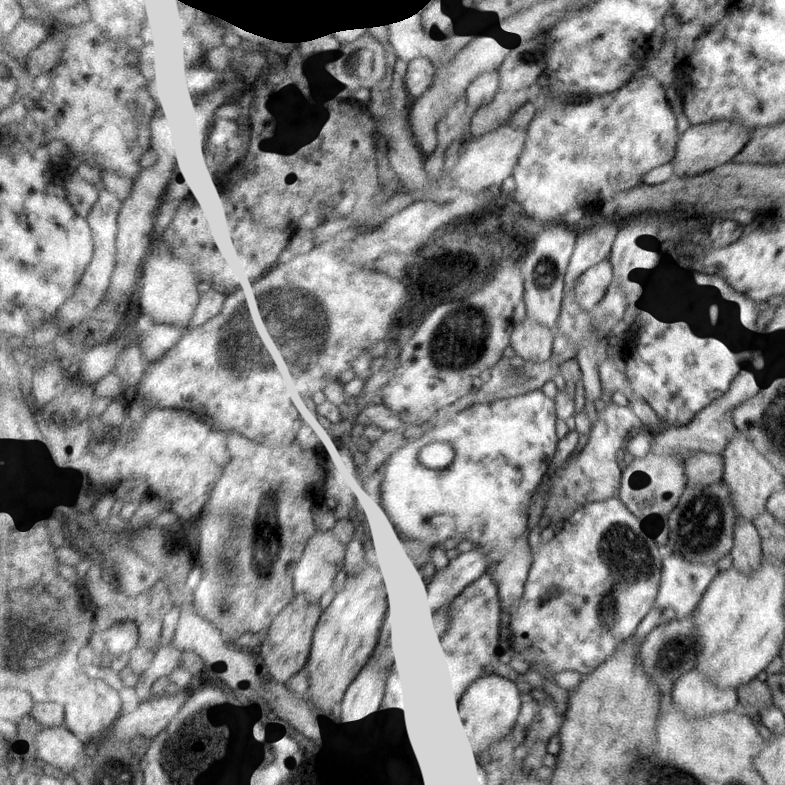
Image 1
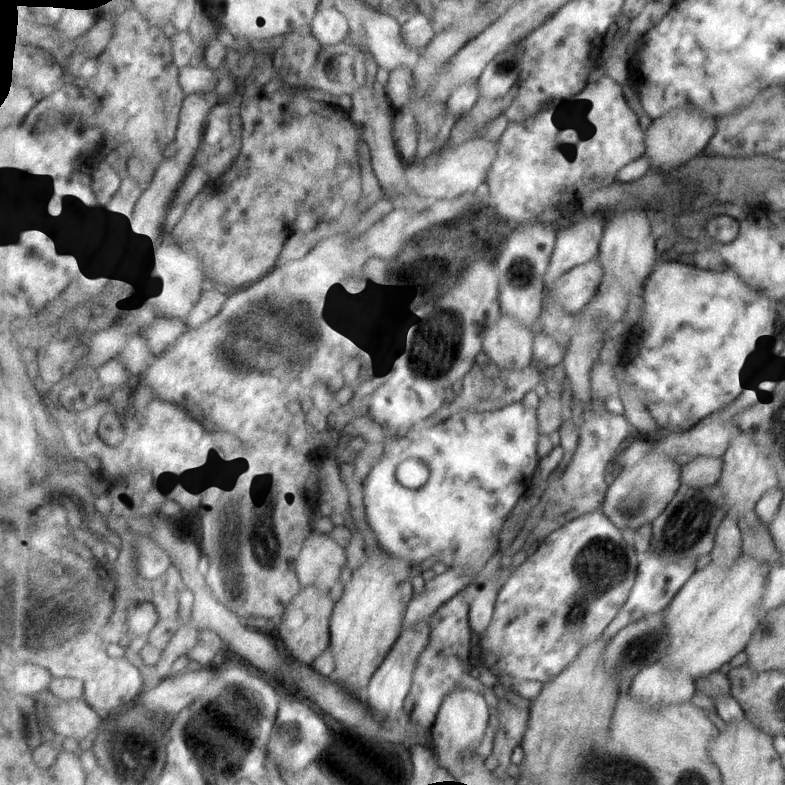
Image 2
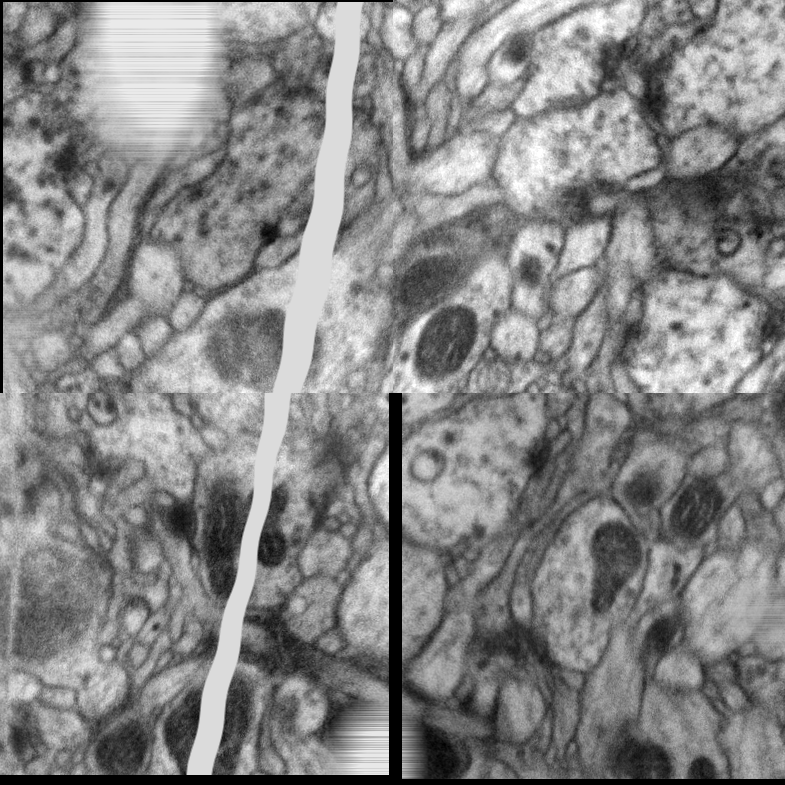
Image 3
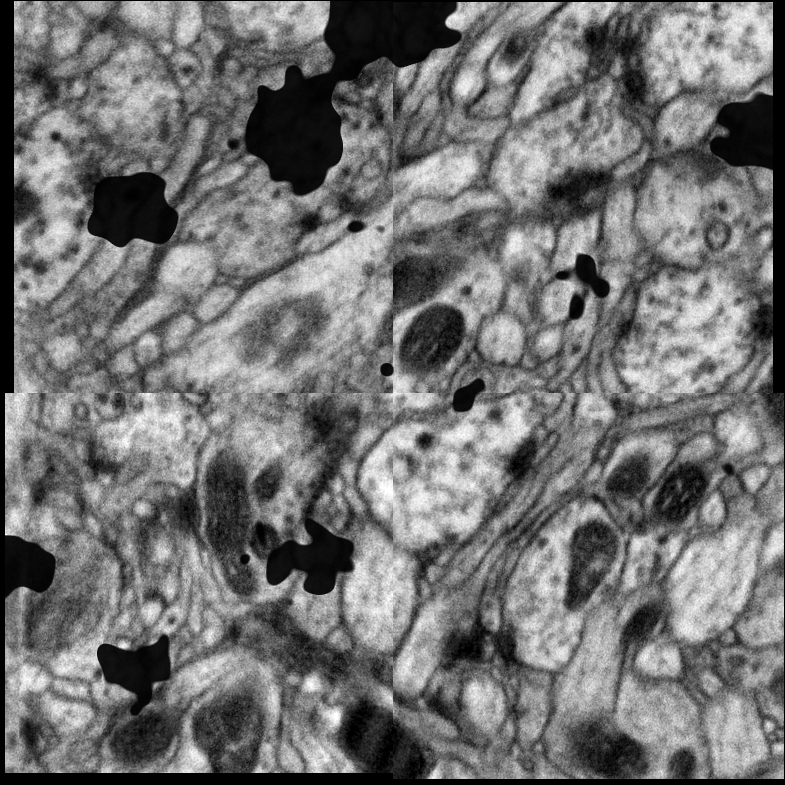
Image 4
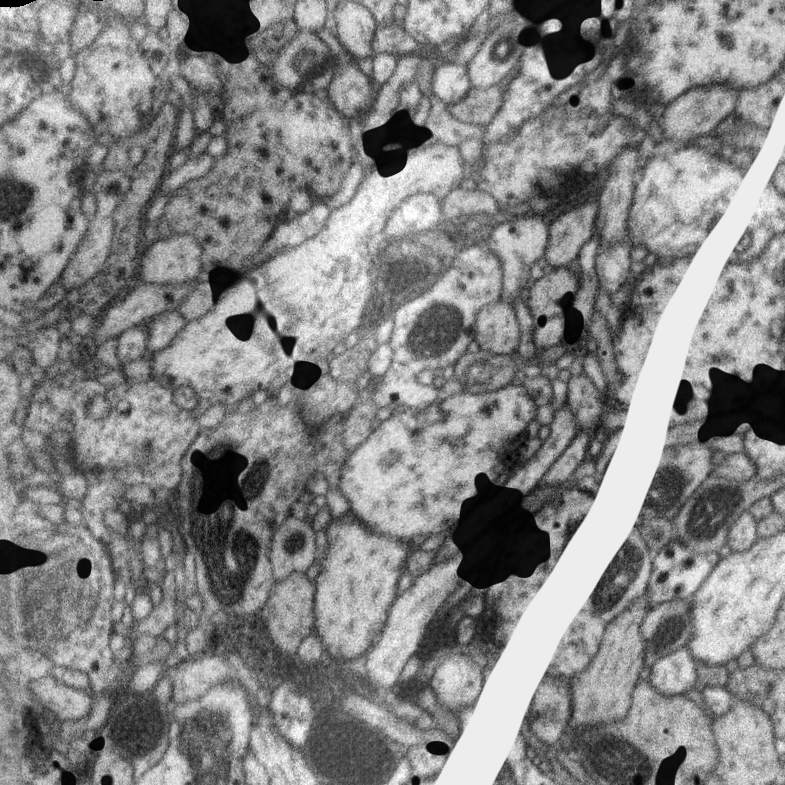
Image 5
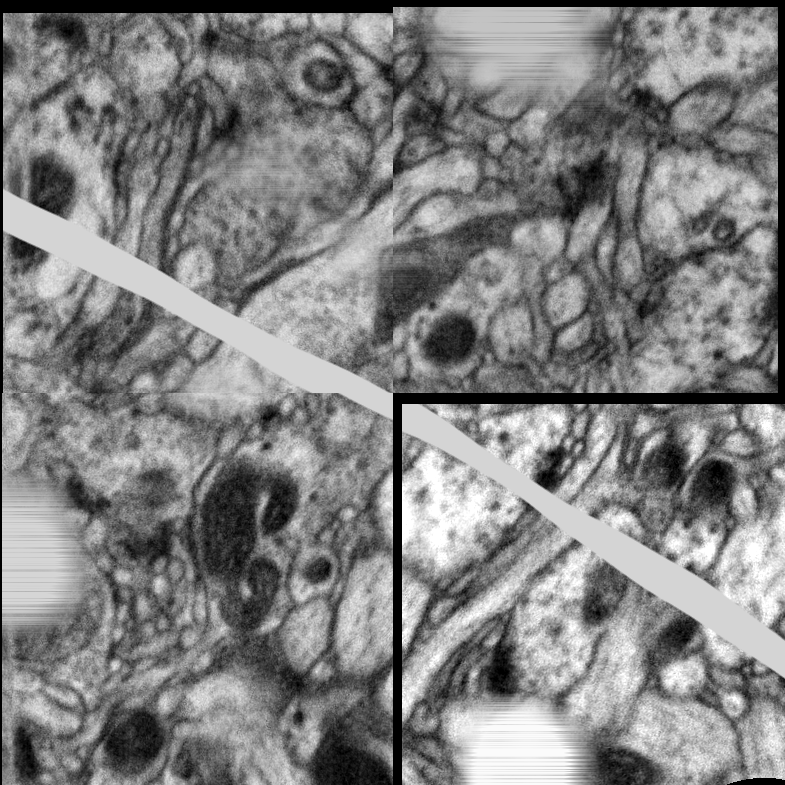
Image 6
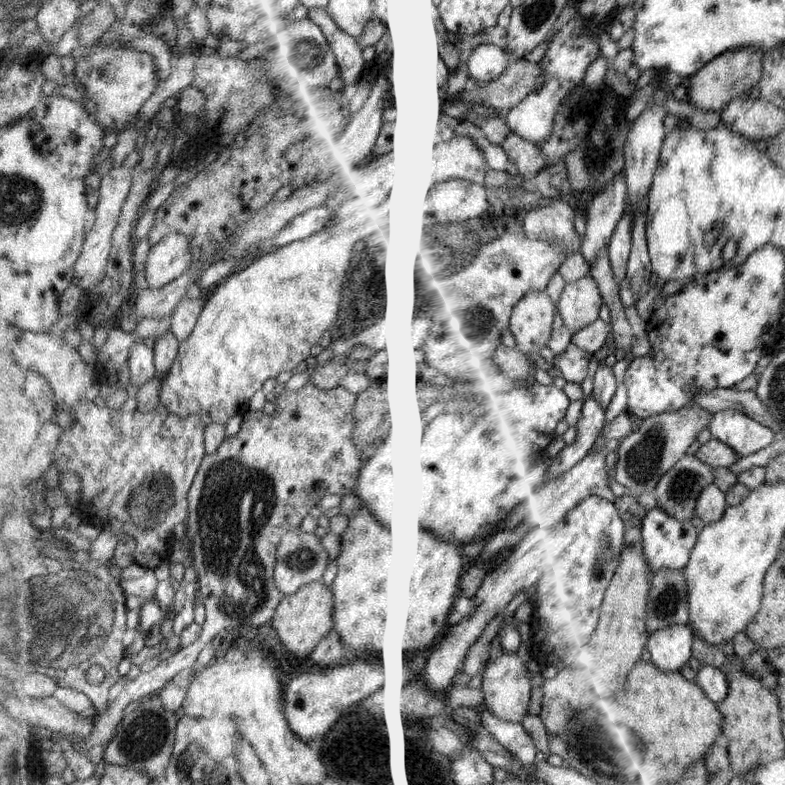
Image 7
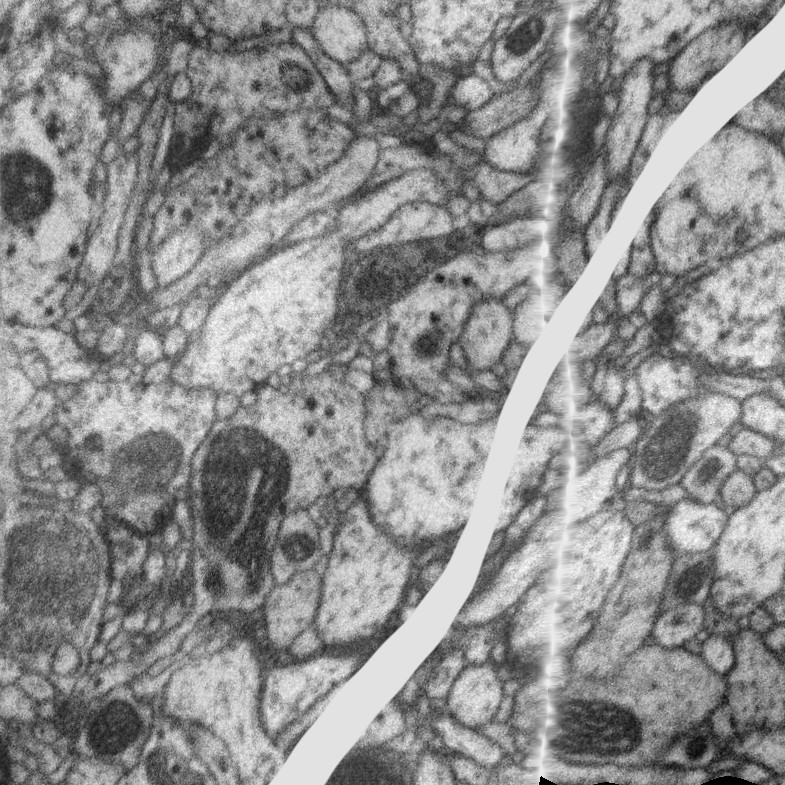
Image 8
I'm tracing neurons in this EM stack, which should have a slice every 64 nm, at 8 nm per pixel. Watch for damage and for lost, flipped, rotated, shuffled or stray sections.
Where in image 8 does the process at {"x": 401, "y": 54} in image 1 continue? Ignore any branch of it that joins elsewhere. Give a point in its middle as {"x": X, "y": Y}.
{"x": 342, "y": 34}

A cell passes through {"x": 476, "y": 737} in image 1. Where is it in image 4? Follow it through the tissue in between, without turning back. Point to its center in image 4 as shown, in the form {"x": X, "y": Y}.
{"x": 484, "y": 706}

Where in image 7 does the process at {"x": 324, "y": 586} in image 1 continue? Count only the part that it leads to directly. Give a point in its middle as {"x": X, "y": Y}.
{"x": 301, "y": 560}

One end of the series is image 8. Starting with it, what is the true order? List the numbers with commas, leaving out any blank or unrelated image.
8, 7, 6, 5, 4, 3, 2, 1

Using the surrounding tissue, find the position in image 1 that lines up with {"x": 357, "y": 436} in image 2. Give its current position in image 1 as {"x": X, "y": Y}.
{"x": 370, "y": 424}

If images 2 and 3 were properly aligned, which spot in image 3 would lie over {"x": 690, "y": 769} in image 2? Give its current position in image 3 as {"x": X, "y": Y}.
{"x": 701, "y": 760}

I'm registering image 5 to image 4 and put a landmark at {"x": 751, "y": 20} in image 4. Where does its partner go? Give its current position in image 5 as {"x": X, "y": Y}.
{"x": 762, "y": 19}

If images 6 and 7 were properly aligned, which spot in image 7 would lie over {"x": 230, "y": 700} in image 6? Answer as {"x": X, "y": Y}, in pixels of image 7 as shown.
{"x": 228, "y": 692}

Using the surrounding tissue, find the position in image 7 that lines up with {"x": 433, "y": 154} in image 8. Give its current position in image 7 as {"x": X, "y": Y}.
{"x": 463, "y": 125}

